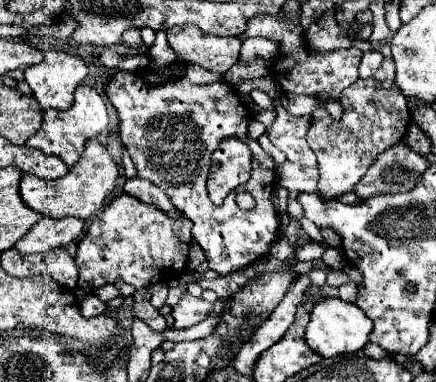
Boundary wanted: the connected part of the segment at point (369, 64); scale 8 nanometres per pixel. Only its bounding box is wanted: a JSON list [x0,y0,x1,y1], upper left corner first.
[359,51,383,77]

